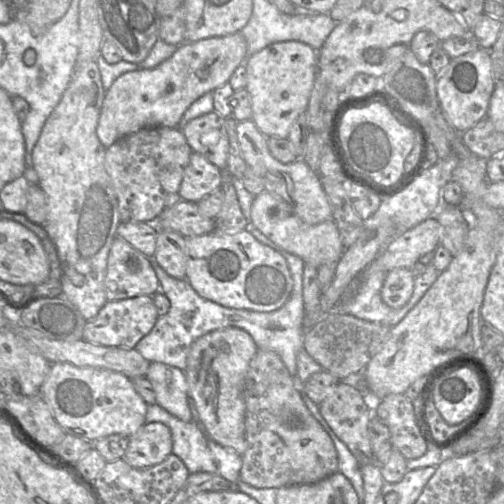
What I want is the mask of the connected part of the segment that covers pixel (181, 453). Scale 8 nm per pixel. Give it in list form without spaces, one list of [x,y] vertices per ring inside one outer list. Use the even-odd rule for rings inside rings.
[[[158,404],[148,405],[146,423],[161,422],[171,431],[172,454],[178,456],[189,474],[197,472],[218,473],[215,457],[208,447],[209,438],[194,421],[185,422]]]

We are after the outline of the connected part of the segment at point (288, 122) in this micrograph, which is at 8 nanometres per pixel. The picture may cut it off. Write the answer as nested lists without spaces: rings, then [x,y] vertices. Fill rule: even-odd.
[[[284,41],[247,57],[245,89],[251,101],[251,120],[264,136],[287,138],[296,118],[306,112],[317,74],[317,53],[308,44]]]

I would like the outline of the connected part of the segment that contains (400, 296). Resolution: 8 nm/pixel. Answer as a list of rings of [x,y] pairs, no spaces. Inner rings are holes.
[[[395,268],[387,272],[382,289],[382,301],[393,309],[402,308],[414,290],[415,277],[410,269]]]

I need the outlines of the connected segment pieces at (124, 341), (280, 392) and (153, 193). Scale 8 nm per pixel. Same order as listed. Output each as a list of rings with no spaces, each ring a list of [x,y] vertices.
[[[151,295],[107,301],[96,317],[86,322],[83,340],[103,346],[132,349],[152,330],[158,317]]]
[[[258,349],[249,363],[244,379],[245,437],[247,449],[242,455],[240,479],[255,488],[281,488],[315,484],[338,472],[338,455],[333,441],[304,404],[293,379],[280,356]]]
[[[178,127],[143,128],[106,148],[105,169],[117,197],[120,221],[156,224],[166,198],[178,192],[192,152]]]

